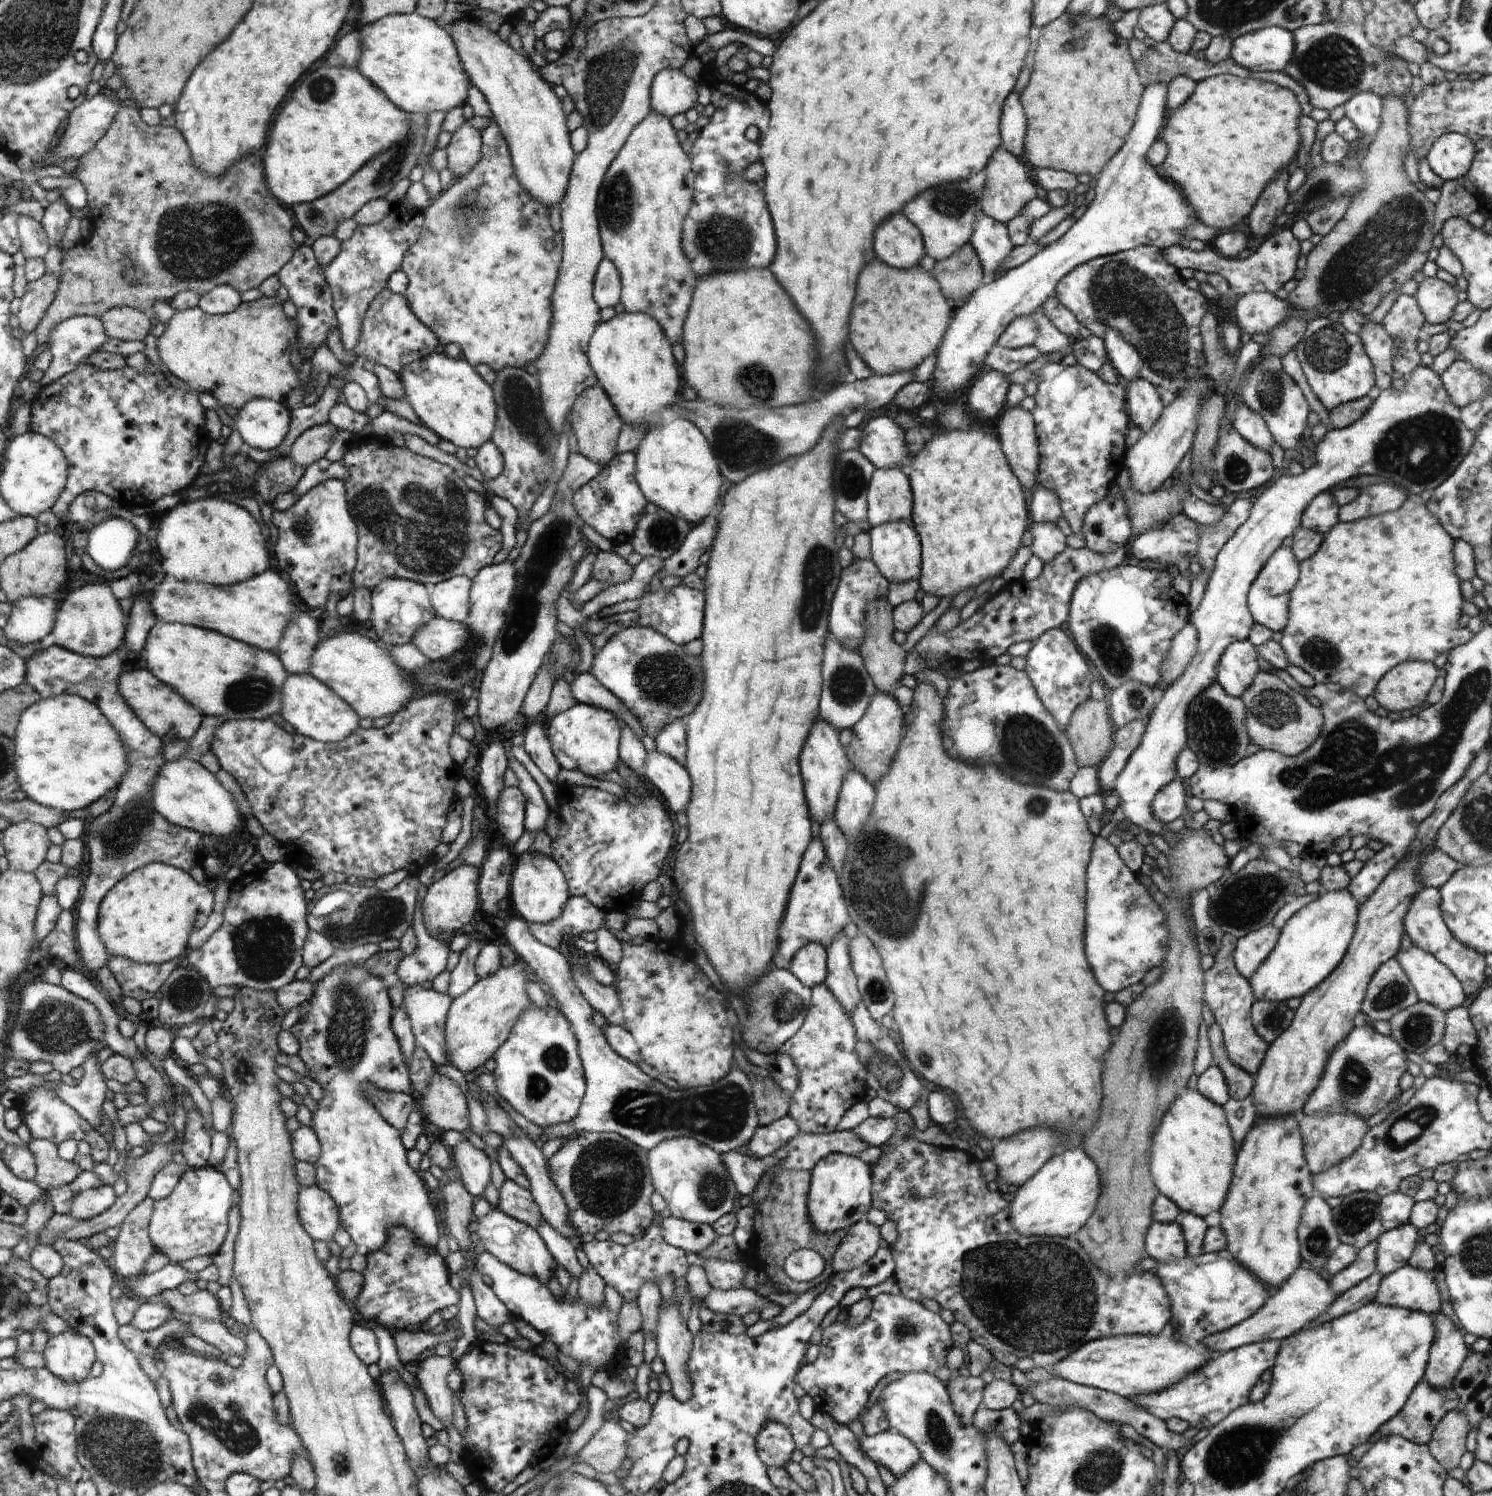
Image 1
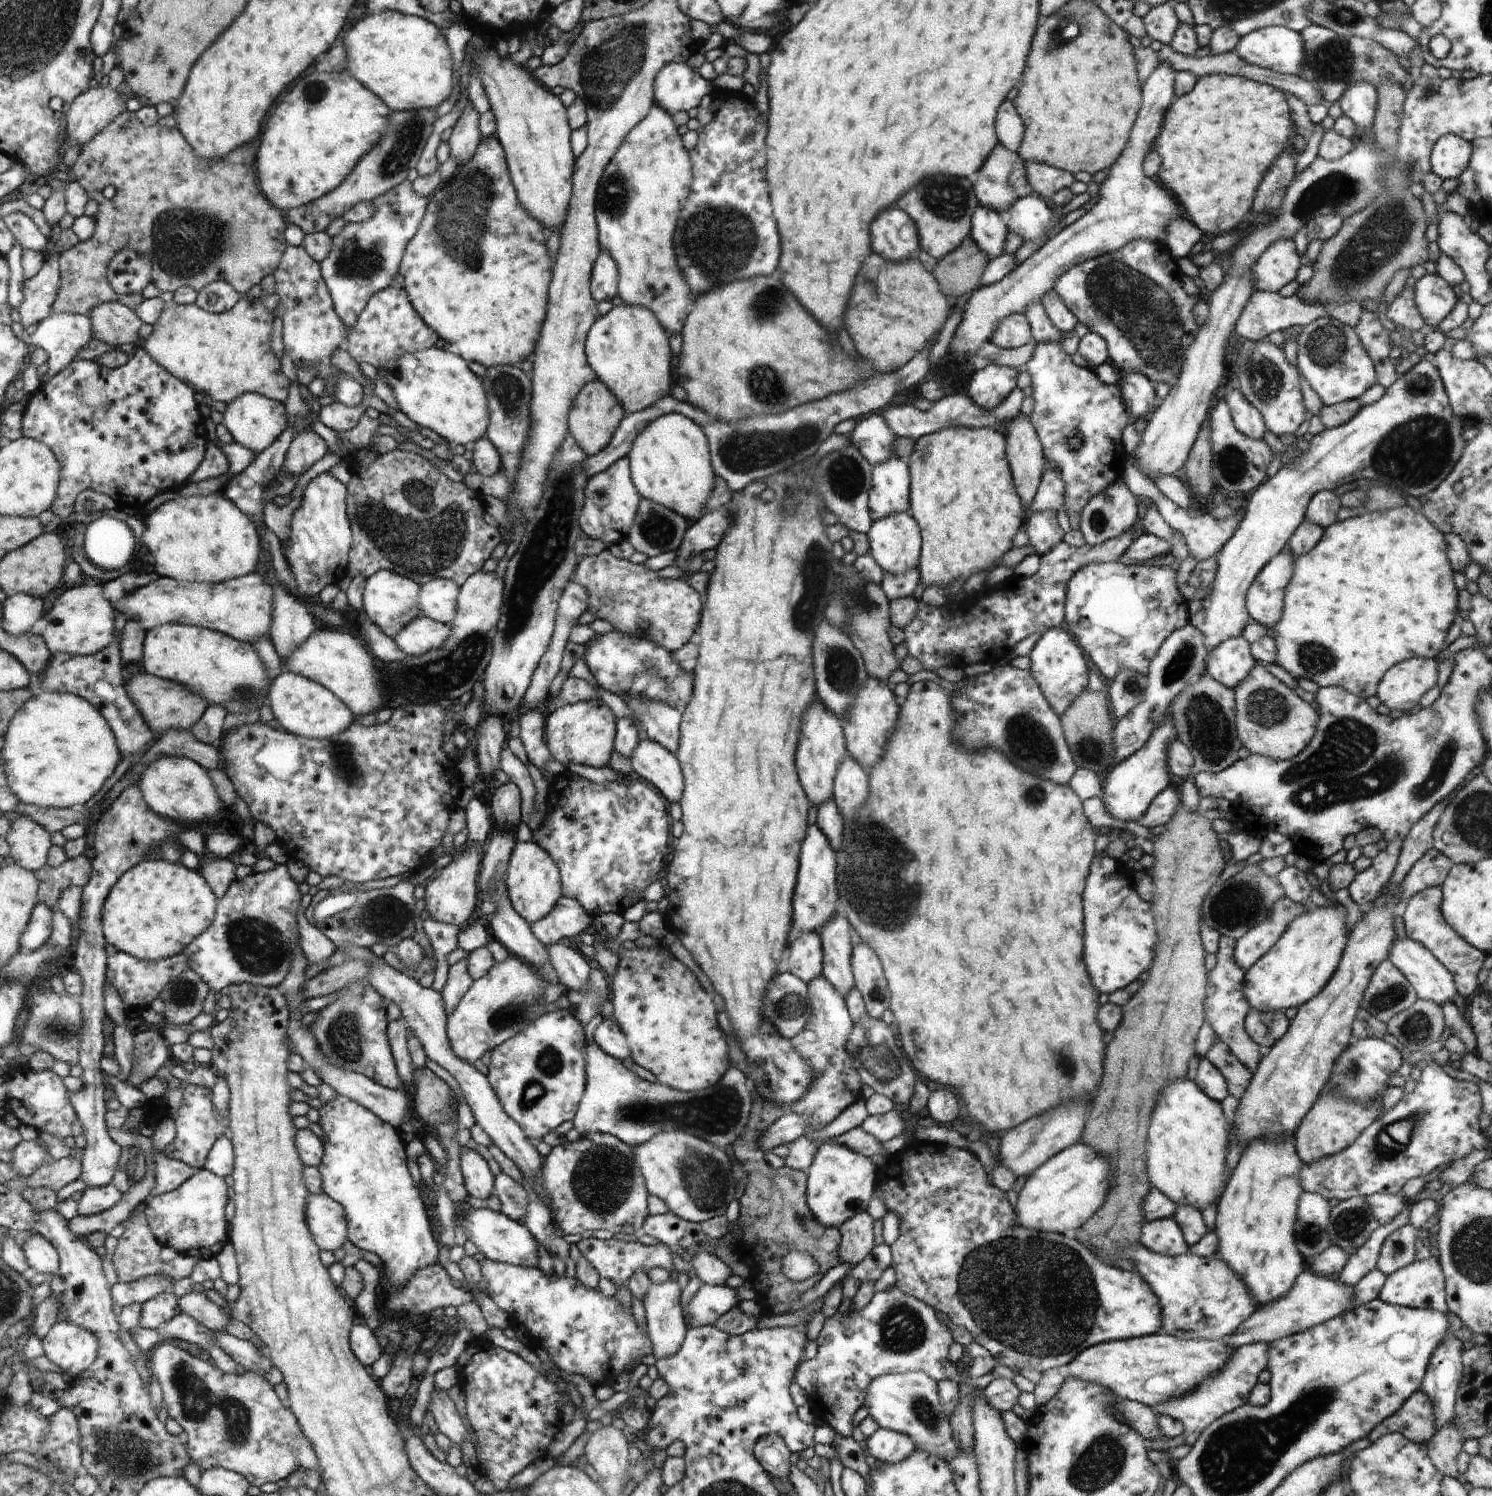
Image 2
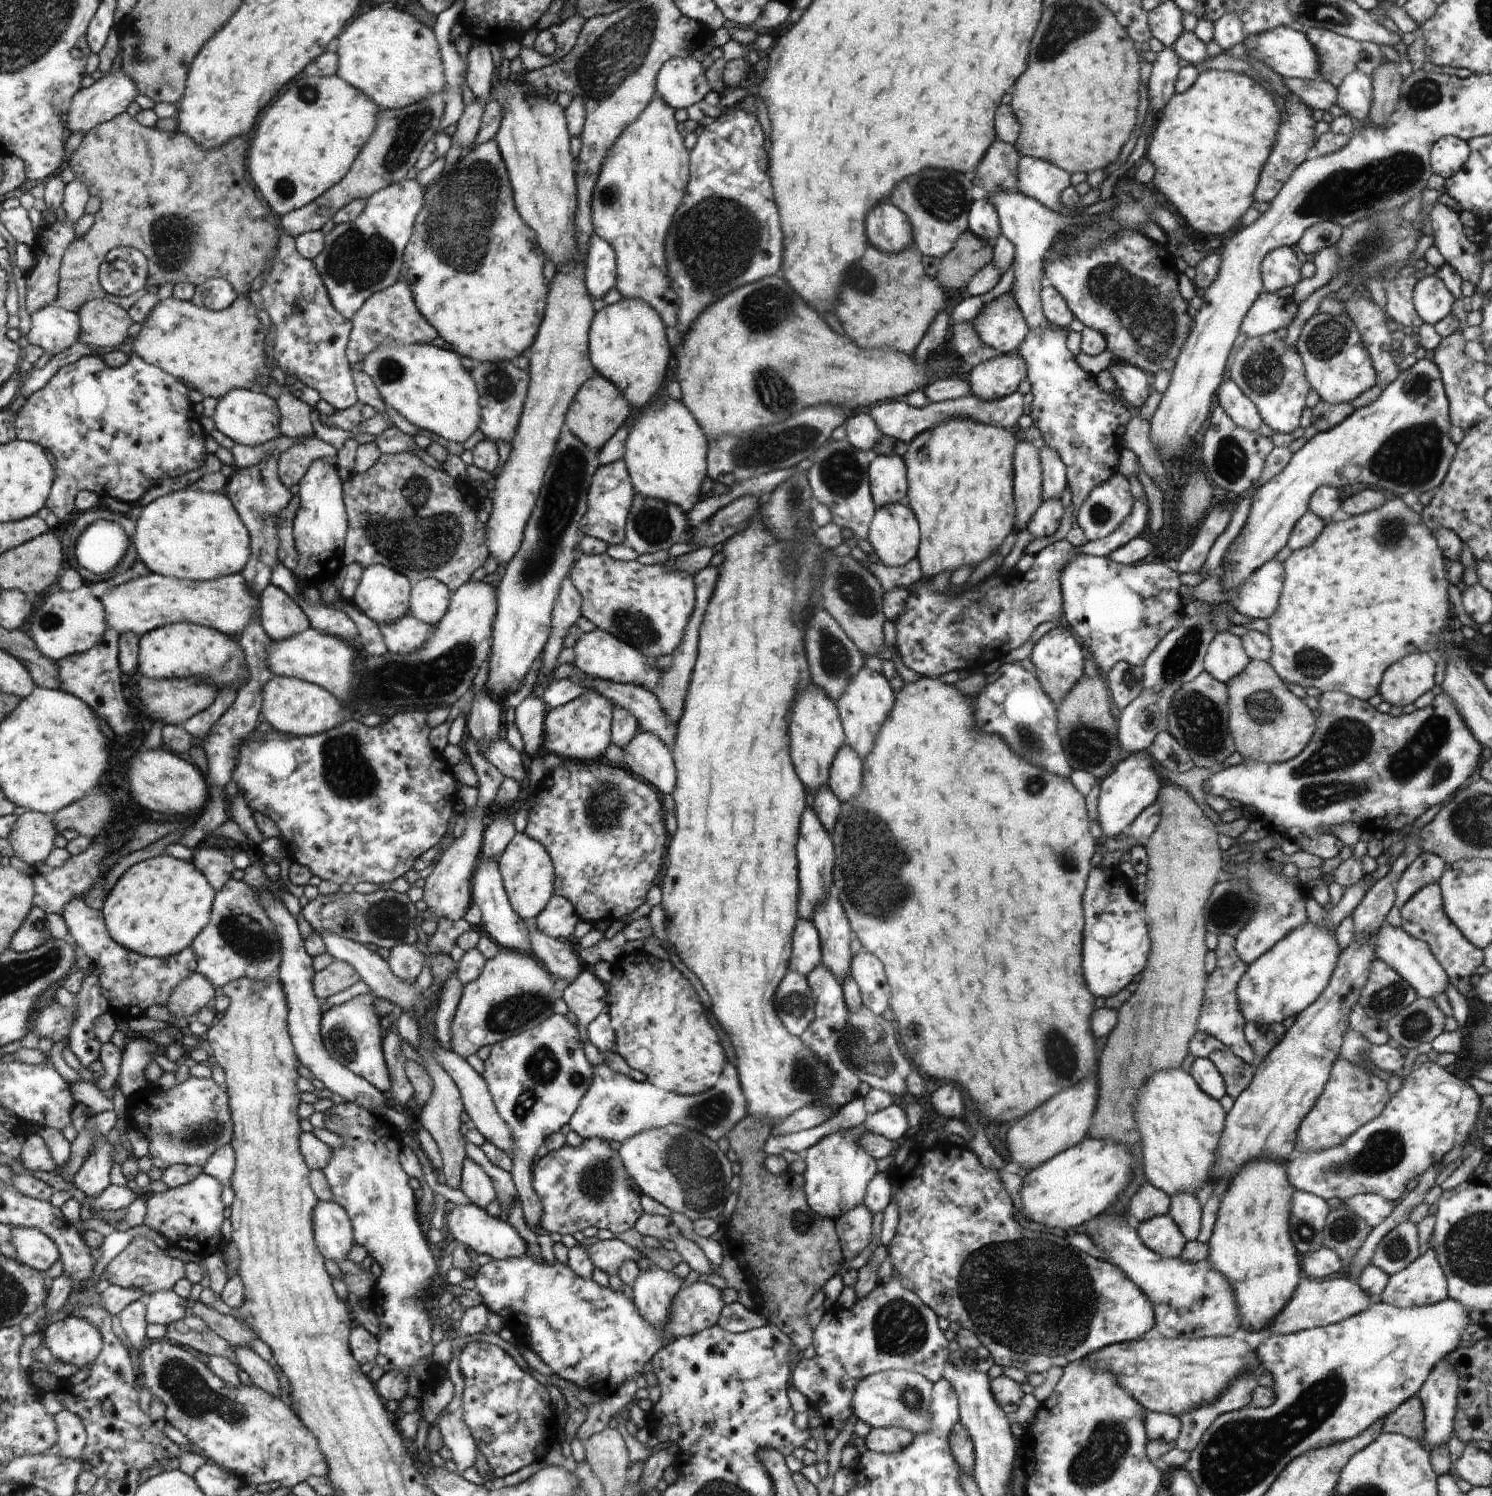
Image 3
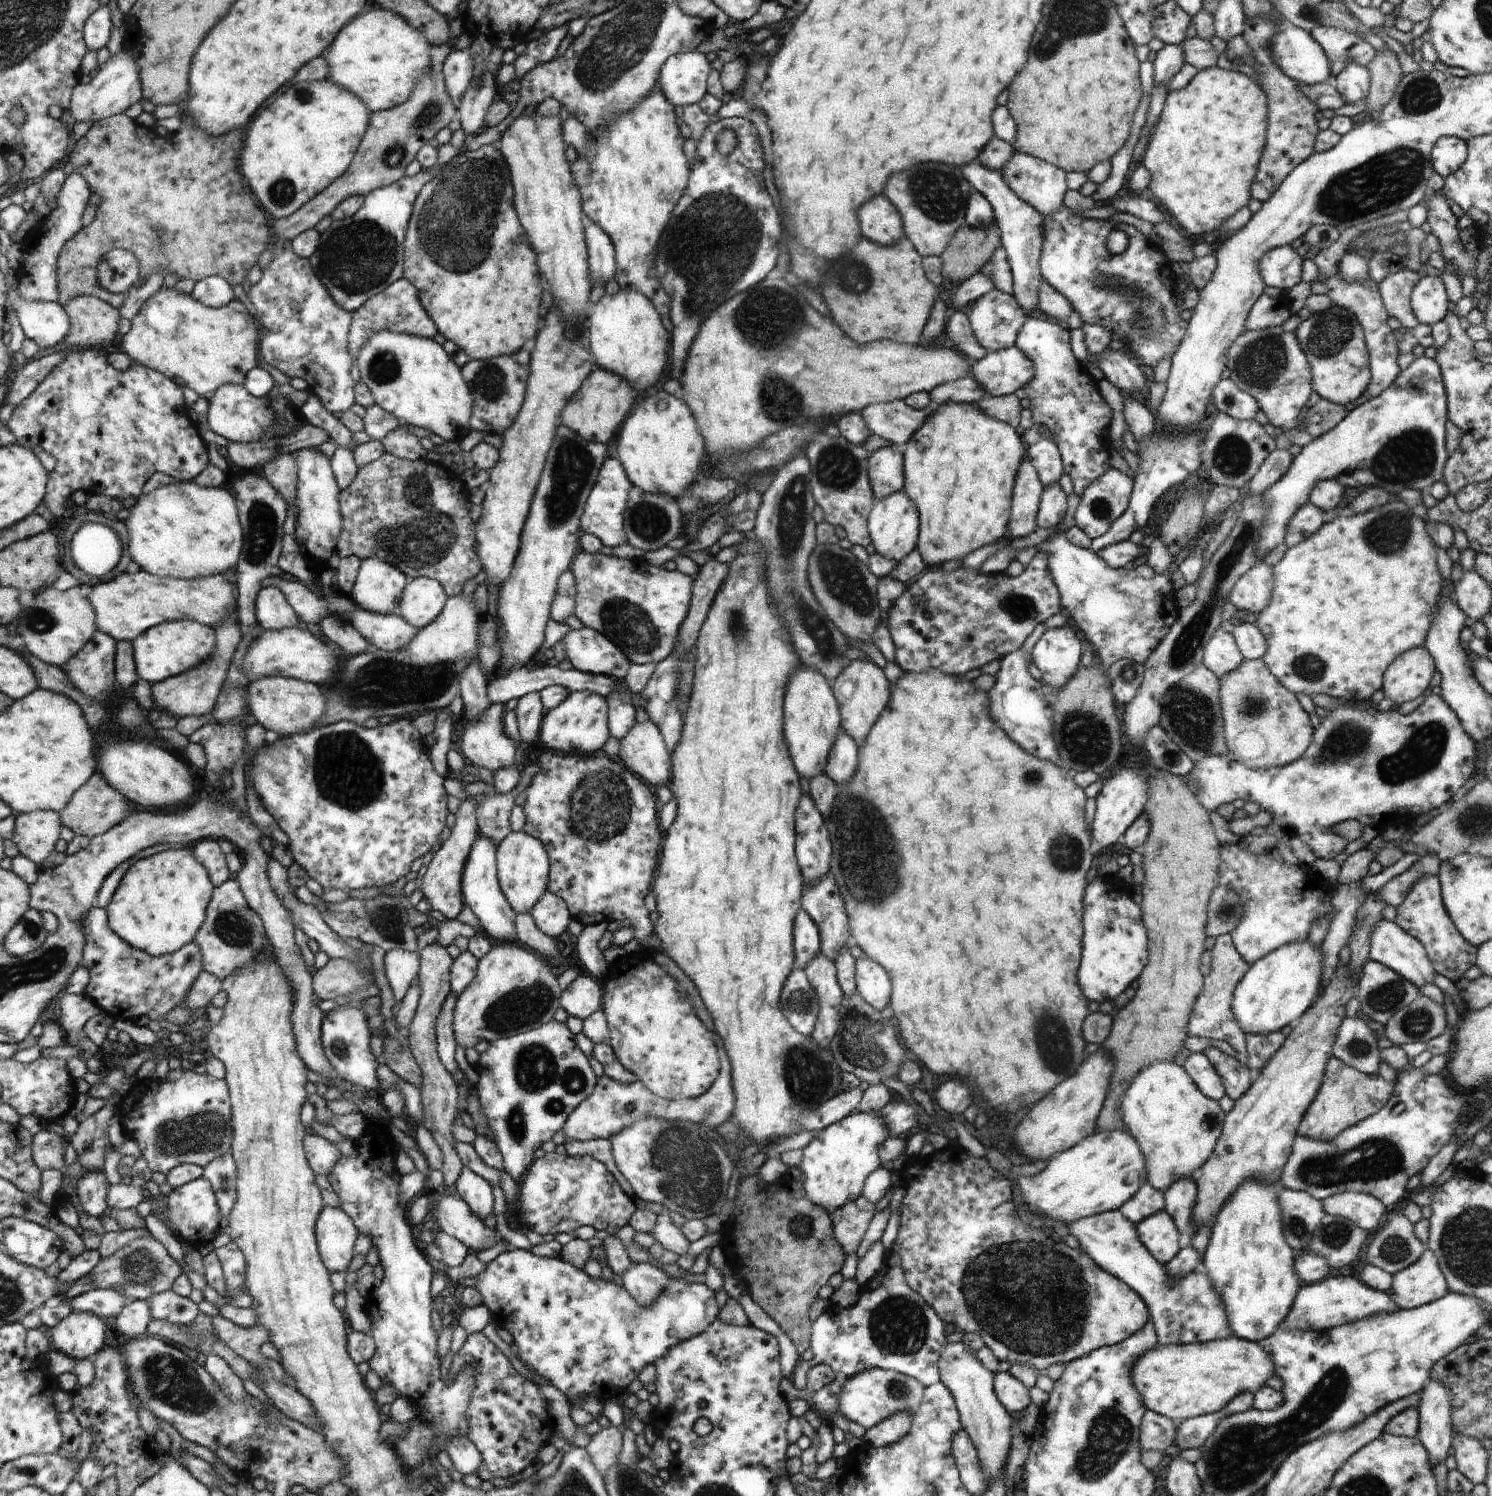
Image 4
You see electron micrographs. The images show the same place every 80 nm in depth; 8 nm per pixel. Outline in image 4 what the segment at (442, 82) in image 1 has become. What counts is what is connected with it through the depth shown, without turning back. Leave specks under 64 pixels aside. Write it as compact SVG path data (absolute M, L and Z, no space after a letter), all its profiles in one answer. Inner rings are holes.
M376 8L345 24L327 53L329 78L360 97L372 111L383 111L406 103L419 81L431 75L432 45L418 28L398 13Z

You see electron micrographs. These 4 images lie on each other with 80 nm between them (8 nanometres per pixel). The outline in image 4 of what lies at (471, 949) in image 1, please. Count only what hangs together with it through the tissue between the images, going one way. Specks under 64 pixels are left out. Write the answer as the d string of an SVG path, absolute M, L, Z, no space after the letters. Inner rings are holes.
M454 993L448 994L446 1000L442 1003L440 1014L436 1019L435 1031L437 1036L437 1053L446 1067L446 1070L453 1072L458 1069L454 1054L458 1044L453 1031L453 1016L455 1013L455 1004L457 1003L458 995Z

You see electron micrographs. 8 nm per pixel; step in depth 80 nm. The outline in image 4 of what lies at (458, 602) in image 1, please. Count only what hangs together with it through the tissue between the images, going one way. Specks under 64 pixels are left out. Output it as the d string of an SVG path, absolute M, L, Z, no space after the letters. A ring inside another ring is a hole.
M411 579L402 595L398 614L421 629L440 616L449 597L437 580Z

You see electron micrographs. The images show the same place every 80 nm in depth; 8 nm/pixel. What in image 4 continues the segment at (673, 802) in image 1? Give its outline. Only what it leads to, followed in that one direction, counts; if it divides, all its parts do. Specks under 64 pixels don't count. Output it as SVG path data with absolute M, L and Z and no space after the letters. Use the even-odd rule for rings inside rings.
M652 721L636 722L620 741L619 757L632 772L650 784L669 786L673 778L673 763L660 729Z

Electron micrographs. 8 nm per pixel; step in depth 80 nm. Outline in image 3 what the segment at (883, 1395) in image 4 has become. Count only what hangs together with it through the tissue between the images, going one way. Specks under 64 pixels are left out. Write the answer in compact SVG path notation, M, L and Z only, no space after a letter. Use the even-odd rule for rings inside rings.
M880 1371L862 1379L853 1394L853 1415L872 1428L900 1427L910 1429L915 1436L933 1430L933 1382L925 1376L908 1371Z

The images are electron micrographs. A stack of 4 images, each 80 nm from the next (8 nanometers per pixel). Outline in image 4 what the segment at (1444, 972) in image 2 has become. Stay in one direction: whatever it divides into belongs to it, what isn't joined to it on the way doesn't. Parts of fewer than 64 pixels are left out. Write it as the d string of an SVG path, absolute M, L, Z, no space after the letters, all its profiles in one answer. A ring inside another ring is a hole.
M1382 919L1372 932L1368 958L1379 962L1400 976L1414 984L1416 989L1422 989L1423 993L1430 993L1427 984L1433 983L1437 970L1430 962L1425 948L1410 933L1404 932L1396 923Z

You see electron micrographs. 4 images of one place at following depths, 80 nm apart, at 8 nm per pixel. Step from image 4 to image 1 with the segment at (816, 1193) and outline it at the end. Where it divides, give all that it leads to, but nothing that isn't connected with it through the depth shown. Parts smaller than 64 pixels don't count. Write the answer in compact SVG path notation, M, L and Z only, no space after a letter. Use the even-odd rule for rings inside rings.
M844 1153L829 1154L813 1166L809 1188L809 1216L819 1233L842 1231L866 1218L872 1210L872 1168L864 1161Z

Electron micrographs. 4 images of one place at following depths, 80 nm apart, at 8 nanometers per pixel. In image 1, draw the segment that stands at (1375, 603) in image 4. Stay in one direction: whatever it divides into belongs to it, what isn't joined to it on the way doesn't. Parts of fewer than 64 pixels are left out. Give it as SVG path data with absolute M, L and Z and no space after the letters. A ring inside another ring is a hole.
M1409 496L1394 512L1366 517L1354 522L1336 523L1325 534L1316 554L1299 563L1299 579L1290 593L1288 623L1282 630L1282 640L1279 642L1290 664L1300 666L1302 670L1311 674L1316 683L1336 683L1344 690L1349 690L1365 699L1367 696L1373 696L1378 681L1397 664L1404 661L1432 663L1439 654L1465 645L1475 634L1468 627L1460 628L1458 623L1463 614L1462 606L1465 598L1460 589L1461 580L1455 571L1454 541L1419 497Z

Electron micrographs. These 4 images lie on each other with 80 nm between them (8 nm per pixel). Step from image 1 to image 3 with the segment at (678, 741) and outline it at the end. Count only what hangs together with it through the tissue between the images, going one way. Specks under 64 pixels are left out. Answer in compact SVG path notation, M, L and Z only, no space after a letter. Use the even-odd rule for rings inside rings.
M593 679L598 692L618 707L625 708L639 720L639 726L647 733L654 733L672 749L675 743L677 724L667 715L664 705L658 697L644 687L630 683L615 683L602 679Z

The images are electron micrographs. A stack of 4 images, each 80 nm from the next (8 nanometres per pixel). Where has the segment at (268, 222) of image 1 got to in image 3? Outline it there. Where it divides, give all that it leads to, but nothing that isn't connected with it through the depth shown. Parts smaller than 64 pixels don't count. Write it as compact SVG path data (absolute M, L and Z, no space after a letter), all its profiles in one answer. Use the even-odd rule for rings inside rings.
M129 113L121 114L116 119L102 124L101 127L89 132L85 136L82 146L70 157L68 165L74 170L76 178L84 181L89 186L90 192L102 199L103 205L102 210L96 215L96 222L90 232L82 238L77 238L65 254L64 268L62 268L62 292L57 302L58 306L71 309L72 312L78 312L87 301L92 299L109 299L130 310L138 302L138 299L142 297L142 294L130 295L129 297L116 297L109 294L101 281L101 266L103 262L112 250L120 247L137 248L147 254L147 257L150 259L149 284L152 286L159 288L163 284L166 284L166 282L174 285L178 283L190 283L196 286L208 279L223 278L233 285L239 295L248 293L251 285L250 282L256 276L262 274L262 270L264 270L264 266L268 262L268 256L275 254L274 248L279 243L278 236L280 236L280 230L278 230L278 224L276 224L276 216L272 214L272 210L266 204L262 204L262 200L256 196L256 192L254 192L254 188L252 188L252 184L248 182L248 176L246 176L246 154L248 154L248 148L252 144L250 140L252 140L252 132L248 136L239 136L236 139L232 139L219 149L214 149L213 151L211 149L203 149L186 133L181 133L178 130L162 131L158 130L155 126L143 126L135 116Z

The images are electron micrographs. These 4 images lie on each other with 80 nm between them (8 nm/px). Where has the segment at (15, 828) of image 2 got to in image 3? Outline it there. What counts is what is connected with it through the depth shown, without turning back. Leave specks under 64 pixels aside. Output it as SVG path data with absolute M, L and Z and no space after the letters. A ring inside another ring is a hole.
M23 810L9 839L17 856L30 867L44 864L57 847L60 834L53 816L32 810Z

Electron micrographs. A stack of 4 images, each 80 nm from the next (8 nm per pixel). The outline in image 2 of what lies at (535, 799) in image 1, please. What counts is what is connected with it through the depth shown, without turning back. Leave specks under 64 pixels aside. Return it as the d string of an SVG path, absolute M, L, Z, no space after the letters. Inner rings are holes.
M504 746L501 752L500 770L504 771L521 792L521 822L526 824L534 812L534 783L527 766L509 749Z

